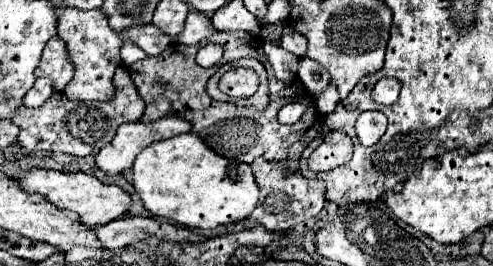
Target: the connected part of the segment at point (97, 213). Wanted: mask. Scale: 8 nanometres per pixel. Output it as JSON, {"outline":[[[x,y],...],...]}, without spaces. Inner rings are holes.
{"outline":[[[32,168],[28,172],[20,172],[16,182],[22,186],[22,190],[38,192],[44,198],[48,198],[52,204],[56,204],[58,208],[66,208],[66,210],[76,212],[80,216],[80,222],[86,226],[108,224],[130,210],[130,196],[122,188],[112,186],[112,184],[102,184],[96,176],[88,176],[82,172],[70,174],[70,172]]]}

